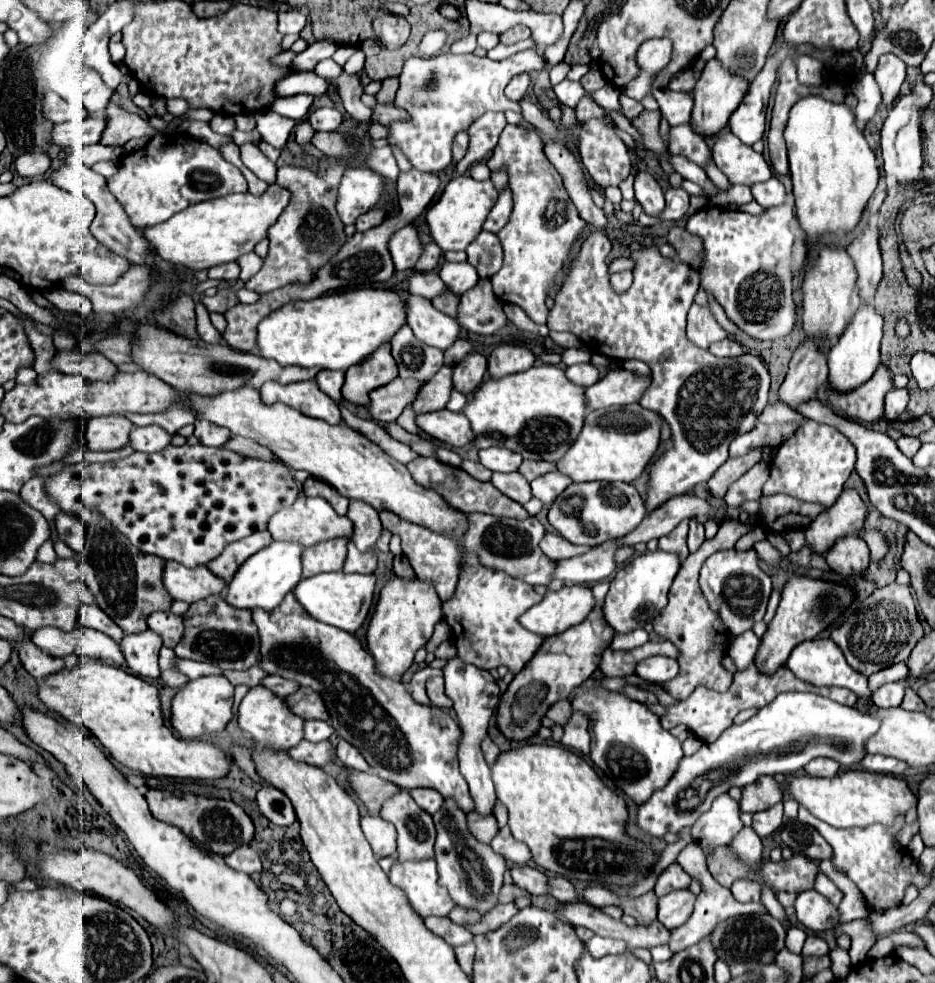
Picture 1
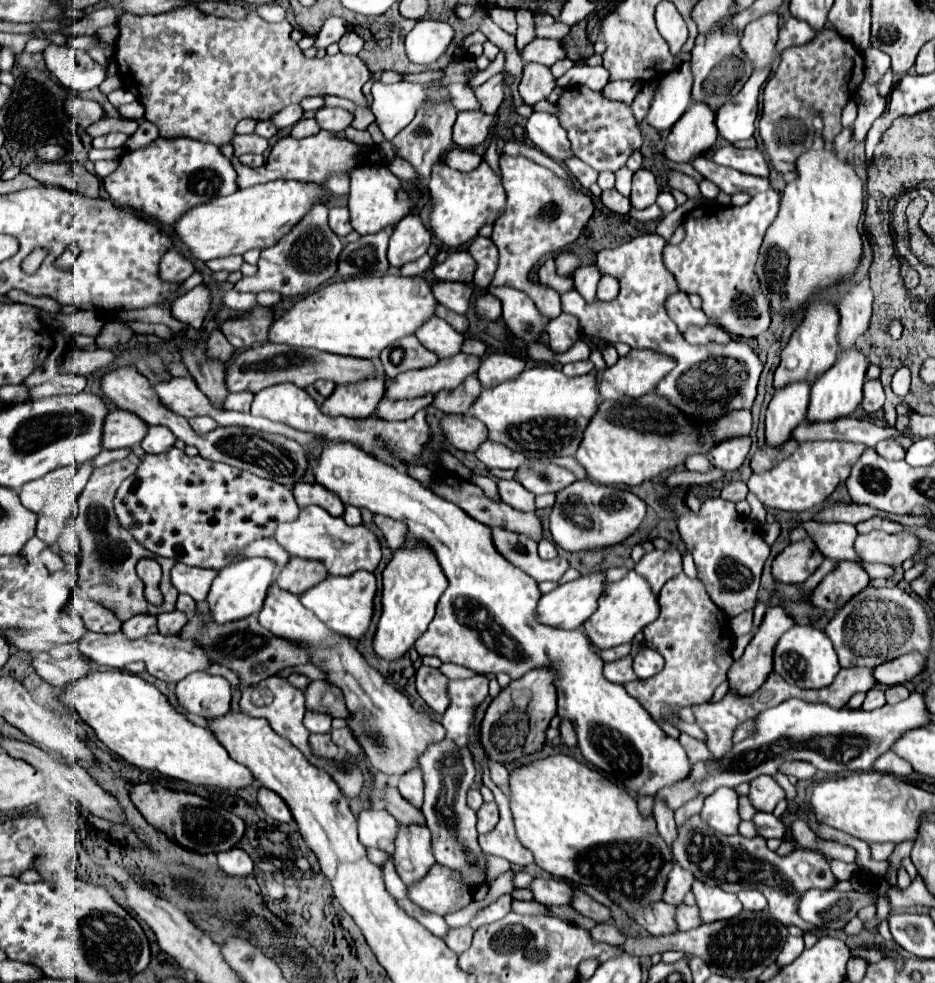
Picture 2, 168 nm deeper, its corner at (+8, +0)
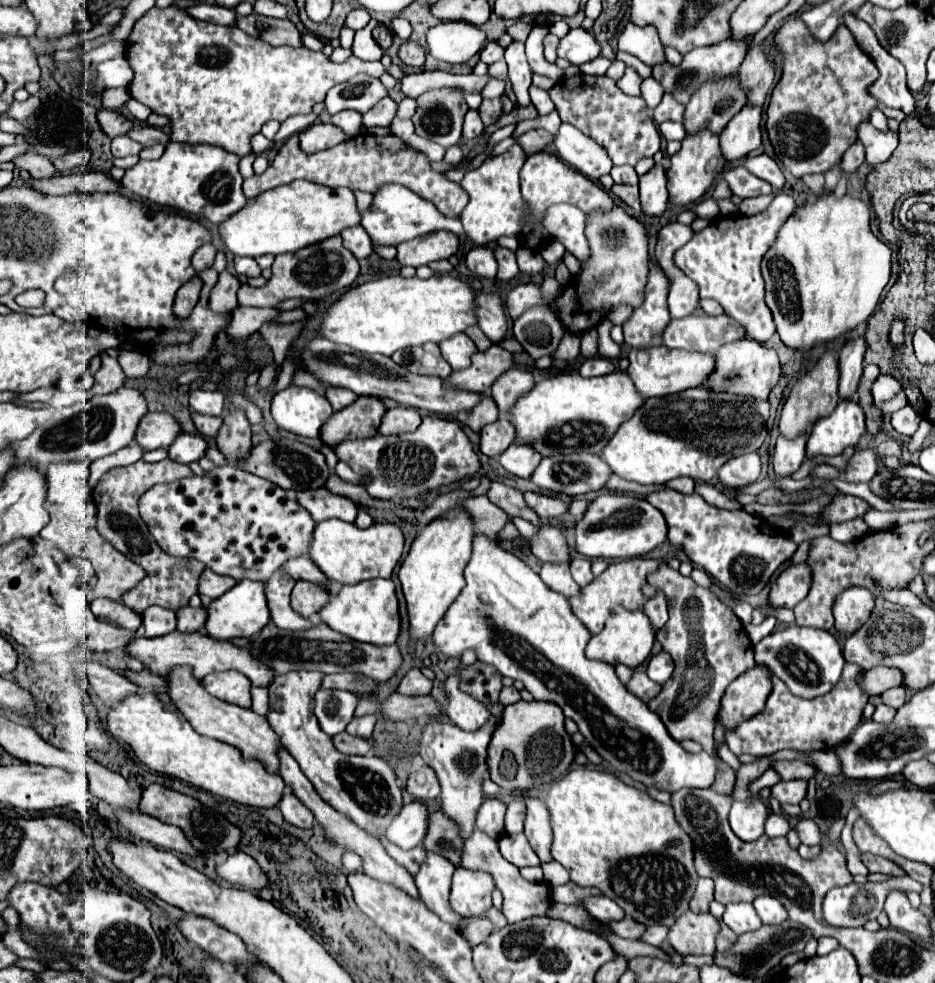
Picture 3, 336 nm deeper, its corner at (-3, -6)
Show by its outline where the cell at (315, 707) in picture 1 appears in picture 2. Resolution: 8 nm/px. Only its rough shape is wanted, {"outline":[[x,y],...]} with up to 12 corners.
{"outline":[[313,680],[305,688],[305,708],[345,718],[341,696]]}

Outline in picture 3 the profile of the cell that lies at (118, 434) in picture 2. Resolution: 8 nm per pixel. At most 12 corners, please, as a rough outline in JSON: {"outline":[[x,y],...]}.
{"outline":[[148,412],[136,430],[144,450],[168,448],[182,432],[168,412]]}

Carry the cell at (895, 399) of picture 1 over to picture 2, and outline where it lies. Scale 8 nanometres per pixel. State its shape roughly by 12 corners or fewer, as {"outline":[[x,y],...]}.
{"outline":[[867,380],[863,388],[865,412],[883,408],[885,392],[879,380]]}

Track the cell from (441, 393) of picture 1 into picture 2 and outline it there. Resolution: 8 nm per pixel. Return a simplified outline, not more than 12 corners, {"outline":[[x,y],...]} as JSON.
{"outline":[[433,394],[415,400],[381,400],[377,416],[407,420],[433,402]]}

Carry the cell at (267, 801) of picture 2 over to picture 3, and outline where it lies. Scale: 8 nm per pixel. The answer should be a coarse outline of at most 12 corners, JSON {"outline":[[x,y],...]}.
{"outline":[[292,792],[280,806],[286,822],[312,828],[314,814]]}

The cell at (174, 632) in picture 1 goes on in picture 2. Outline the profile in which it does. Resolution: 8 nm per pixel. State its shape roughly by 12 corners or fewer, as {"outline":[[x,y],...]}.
{"outline":[[179,610],[157,616],[163,636],[175,636],[187,616]]}

